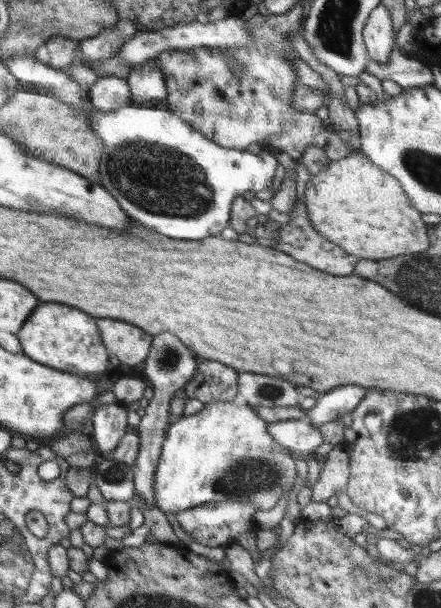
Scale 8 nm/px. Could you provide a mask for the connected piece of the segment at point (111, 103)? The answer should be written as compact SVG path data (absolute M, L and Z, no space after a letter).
M117 76L98 78L89 89L90 103L104 112L131 105L131 92L126 79Z

